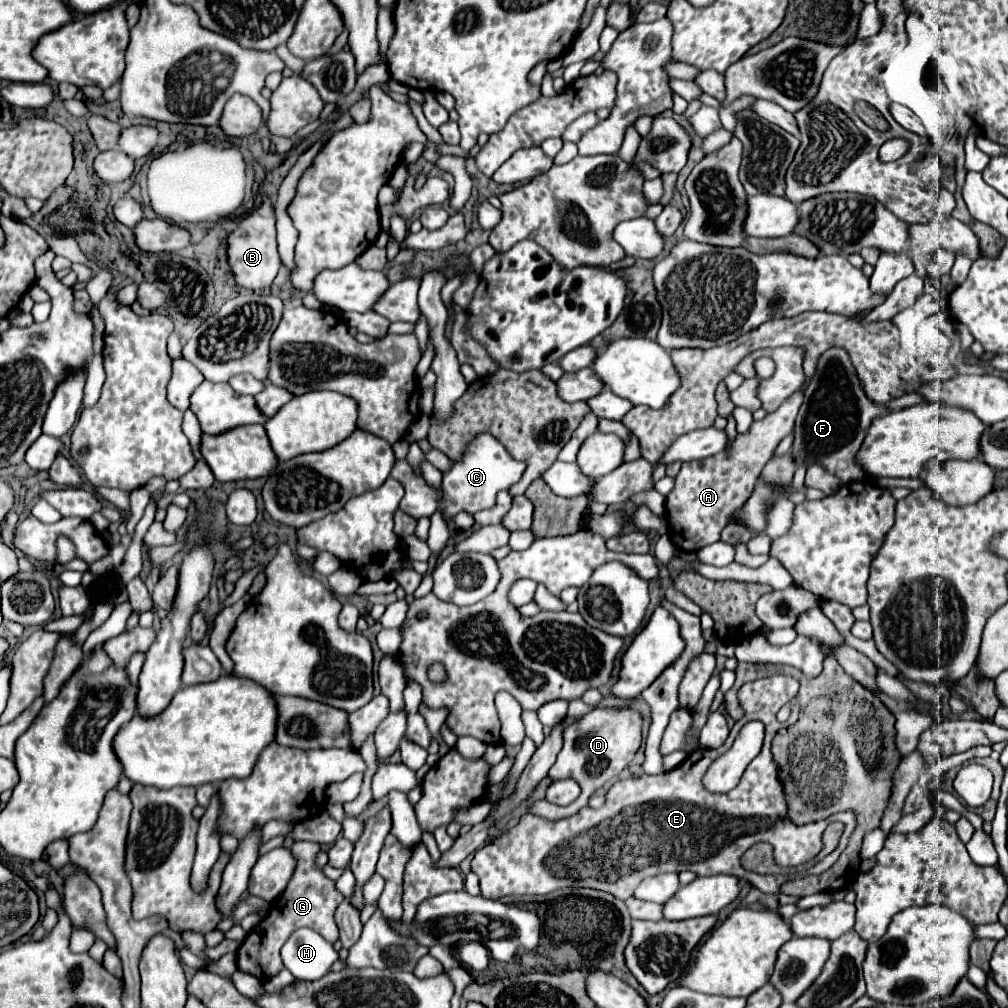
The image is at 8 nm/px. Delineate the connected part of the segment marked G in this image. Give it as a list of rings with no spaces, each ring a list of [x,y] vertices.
[[[294,842],[290,848],[296,858],[294,874],[284,890],[284,894],[272,902],[270,912],[248,932],[246,940],[236,952],[236,964],[238,970],[244,974],[250,974],[254,978],[272,978],[276,976],[284,966],[280,962],[280,948],[290,938],[290,934],[298,928],[312,928],[320,936],[324,936],[328,942],[338,940],[338,928],[334,922],[334,910],[344,900],[342,894],[334,888],[334,880],[330,880],[322,868],[316,866],[316,856],[320,852],[320,846],[316,842]]]

